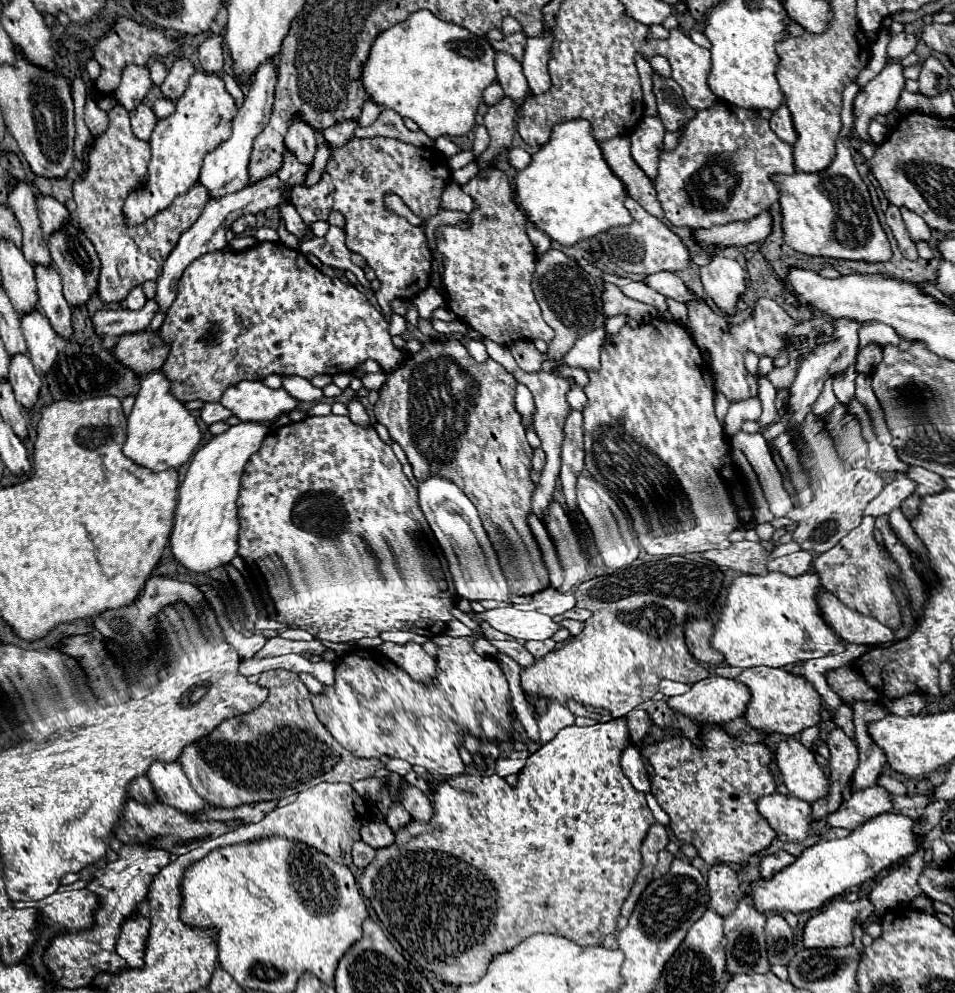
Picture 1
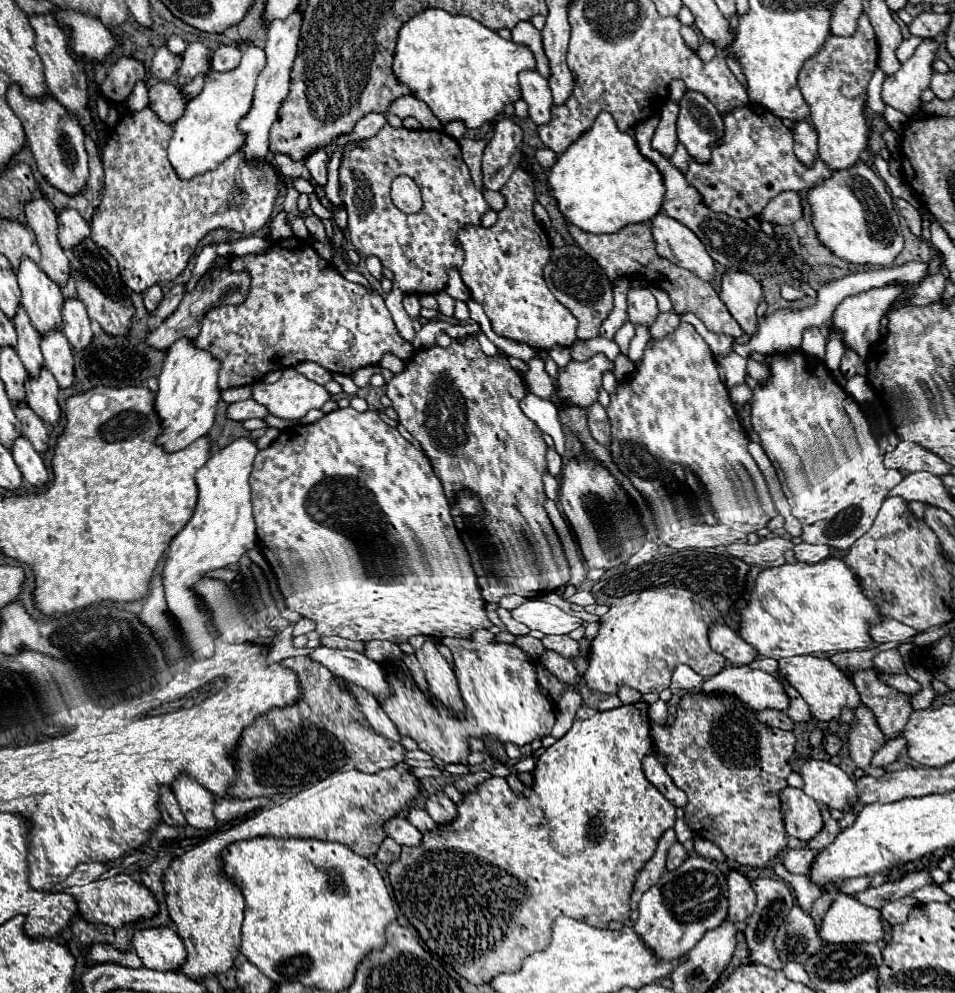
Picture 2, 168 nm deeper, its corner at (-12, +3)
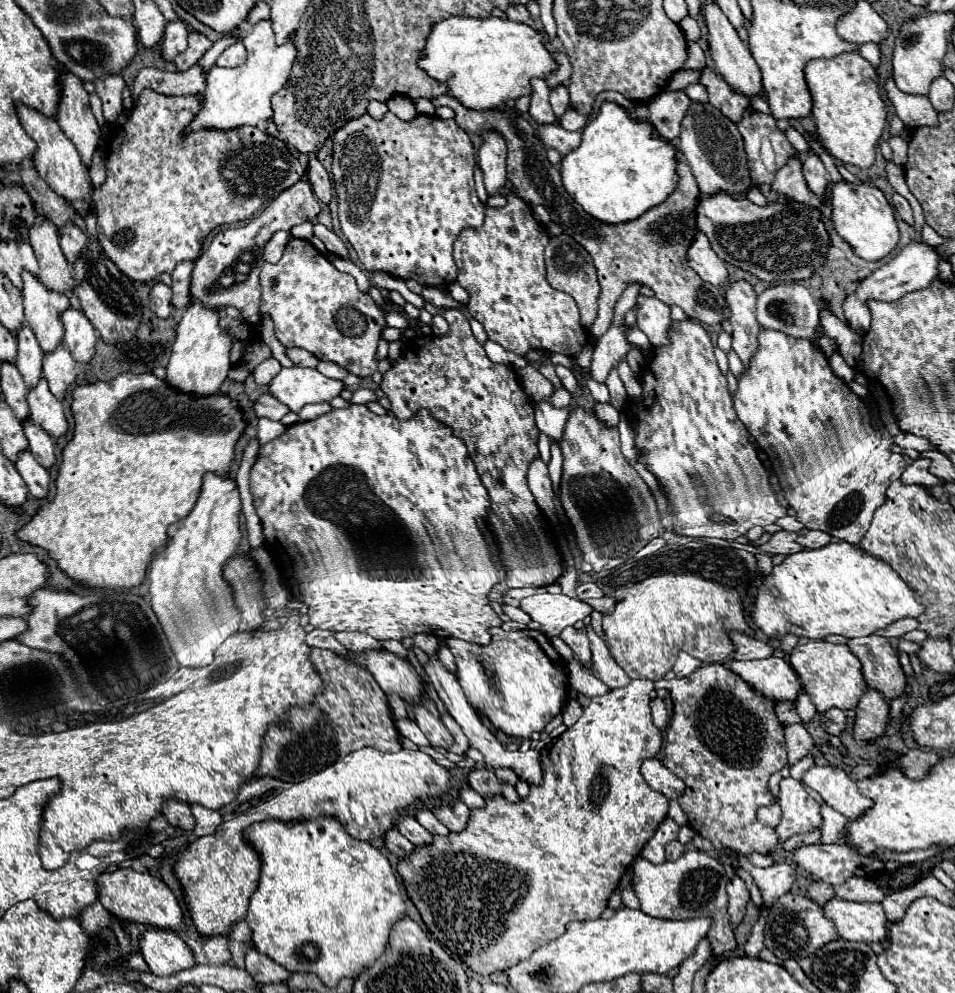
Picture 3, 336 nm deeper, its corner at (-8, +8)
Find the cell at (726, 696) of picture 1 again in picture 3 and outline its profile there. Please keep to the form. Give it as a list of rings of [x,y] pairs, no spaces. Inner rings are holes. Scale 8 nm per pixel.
[[[771,656],[765,660],[749,662],[731,660],[727,666],[771,700],[797,700],[799,692],[803,690],[799,674],[785,658]]]

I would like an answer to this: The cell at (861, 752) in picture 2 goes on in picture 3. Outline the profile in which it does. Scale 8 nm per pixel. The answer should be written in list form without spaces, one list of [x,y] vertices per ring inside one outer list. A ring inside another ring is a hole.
[[[867,688],[855,712],[857,712],[853,728],[855,740],[875,740],[885,734],[889,724],[889,702],[881,696],[881,692]]]

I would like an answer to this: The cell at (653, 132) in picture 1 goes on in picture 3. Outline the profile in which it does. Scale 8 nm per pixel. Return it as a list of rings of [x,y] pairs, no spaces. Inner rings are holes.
[[[685,90],[663,92],[649,104],[649,112],[651,112],[649,120],[663,138],[677,140],[681,130],[681,120],[685,118],[689,106],[691,100],[685,94]]]

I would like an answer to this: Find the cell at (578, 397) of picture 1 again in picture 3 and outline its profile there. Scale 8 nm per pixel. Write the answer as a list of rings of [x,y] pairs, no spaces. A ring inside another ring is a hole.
[[[585,378],[585,382],[587,382],[587,388],[591,390],[591,394],[597,402],[609,402],[609,390],[603,382],[595,382],[593,378]]]

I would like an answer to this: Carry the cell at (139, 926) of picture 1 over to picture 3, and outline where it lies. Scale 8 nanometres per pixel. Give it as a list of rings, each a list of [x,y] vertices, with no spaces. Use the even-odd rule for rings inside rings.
[[[149,930],[141,936],[139,946],[155,976],[171,976],[195,966],[191,948],[173,930]]]

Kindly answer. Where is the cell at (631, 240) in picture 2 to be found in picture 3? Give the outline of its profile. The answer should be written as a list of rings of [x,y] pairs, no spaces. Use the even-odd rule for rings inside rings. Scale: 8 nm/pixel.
[[[449,94],[435,98],[433,104],[449,106],[451,110],[455,110],[455,120],[465,132],[471,132],[471,134],[483,134],[487,130],[499,132],[507,144],[507,180],[511,184],[511,188],[503,188],[503,192],[505,194],[513,192],[513,194],[521,196],[521,200],[525,200],[529,206],[537,206],[537,204],[545,206],[547,212],[551,214],[551,220],[557,222],[559,226],[563,226],[563,230],[569,236],[573,236],[591,254],[593,264],[599,274],[599,286],[601,286],[599,314],[589,328],[589,334],[593,336],[591,344],[595,344],[597,338],[601,338],[607,332],[607,328],[611,326],[613,304],[619,300],[619,296],[623,294],[623,290],[629,284],[649,286],[659,300],[663,300],[669,306],[681,306],[689,318],[699,320],[701,324],[715,326],[727,318],[729,310],[727,310],[727,304],[725,304],[725,298],[721,296],[721,292],[715,286],[705,284],[697,276],[697,272],[693,272],[693,268],[689,268],[689,264],[687,264],[687,250],[693,244],[695,234],[697,234],[695,208],[697,208],[699,196],[701,196],[695,176],[687,162],[683,162],[683,160],[679,162],[679,166],[677,166],[679,184],[665,202],[647,210],[637,220],[629,220],[623,224],[605,224],[605,222],[589,216],[565,192],[565,188],[561,184],[561,172],[549,164],[545,146],[535,136],[533,126],[517,110],[495,108],[495,110],[477,112],[477,110],[465,108],[459,100],[453,100],[453,96],[449,96]]]

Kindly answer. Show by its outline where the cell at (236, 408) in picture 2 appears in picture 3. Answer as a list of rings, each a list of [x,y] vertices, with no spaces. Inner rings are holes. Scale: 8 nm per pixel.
[[[263,394],[257,402],[255,402],[255,412],[257,416],[267,416],[269,420],[281,420],[285,414],[289,414],[289,406],[281,404],[275,396],[271,394]]]

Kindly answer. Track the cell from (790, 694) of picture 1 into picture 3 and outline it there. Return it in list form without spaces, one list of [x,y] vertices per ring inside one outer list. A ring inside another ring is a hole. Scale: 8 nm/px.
[[[809,640],[793,648],[789,662],[801,676],[805,692],[809,694],[817,712],[827,712],[829,708],[841,708],[841,710],[855,708],[867,688],[861,662],[857,660],[857,656],[853,656],[847,644],[831,644],[827,640]]]

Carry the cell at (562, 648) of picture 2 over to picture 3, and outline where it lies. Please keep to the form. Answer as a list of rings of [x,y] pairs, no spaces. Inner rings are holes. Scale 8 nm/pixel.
[[[567,626],[561,632],[561,638],[571,646],[571,650],[575,652],[575,658],[581,664],[585,664],[585,666],[591,664],[591,648],[589,648],[589,638],[587,638],[585,630],[577,630],[573,626]]]

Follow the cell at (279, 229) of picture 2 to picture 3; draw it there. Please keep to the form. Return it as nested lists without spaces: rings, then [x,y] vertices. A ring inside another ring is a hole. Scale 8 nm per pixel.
[[[299,180],[285,192],[281,192],[257,218],[247,222],[245,226],[227,228],[215,234],[207,250],[199,260],[195,260],[195,268],[191,274],[191,300],[203,302],[205,306],[233,306],[241,312],[243,320],[249,320],[253,328],[261,326],[261,286],[259,286],[259,268],[263,264],[263,248],[271,240],[277,230],[291,230],[305,220],[313,220],[319,214],[319,202],[311,190],[309,180]]]

